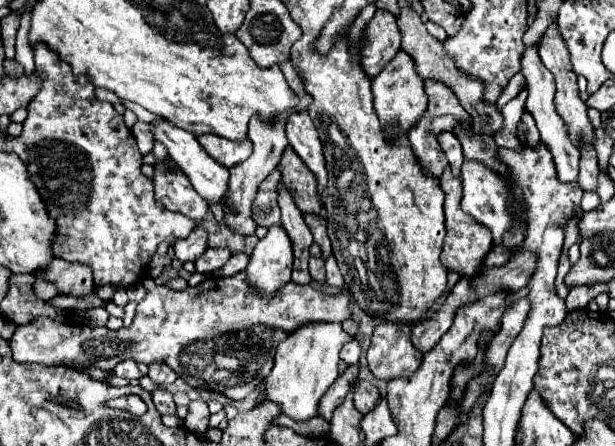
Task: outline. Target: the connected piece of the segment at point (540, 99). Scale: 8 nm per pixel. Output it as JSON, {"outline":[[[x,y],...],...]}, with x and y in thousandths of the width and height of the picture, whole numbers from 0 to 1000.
{"outline":[[[872,103],[852,112],[849,121],[849,161],[855,170],[855,197],[859,197],[859,224],[855,224],[855,251],[865,256],[872,287],[878,291],[881,305],[881,323],[898,341],[898,359],[901,359],[901,377],[904,377],[904,395],[911,399],[911,408],[917,413],[937,413],[940,417],[940,332],[930,323],[924,291],[920,291],[920,274],[914,269],[914,260],[904,251],[901,238],[901,175],[894,166],[894,157],[888,157],[878,139],[878,126],[872,121]]]}

